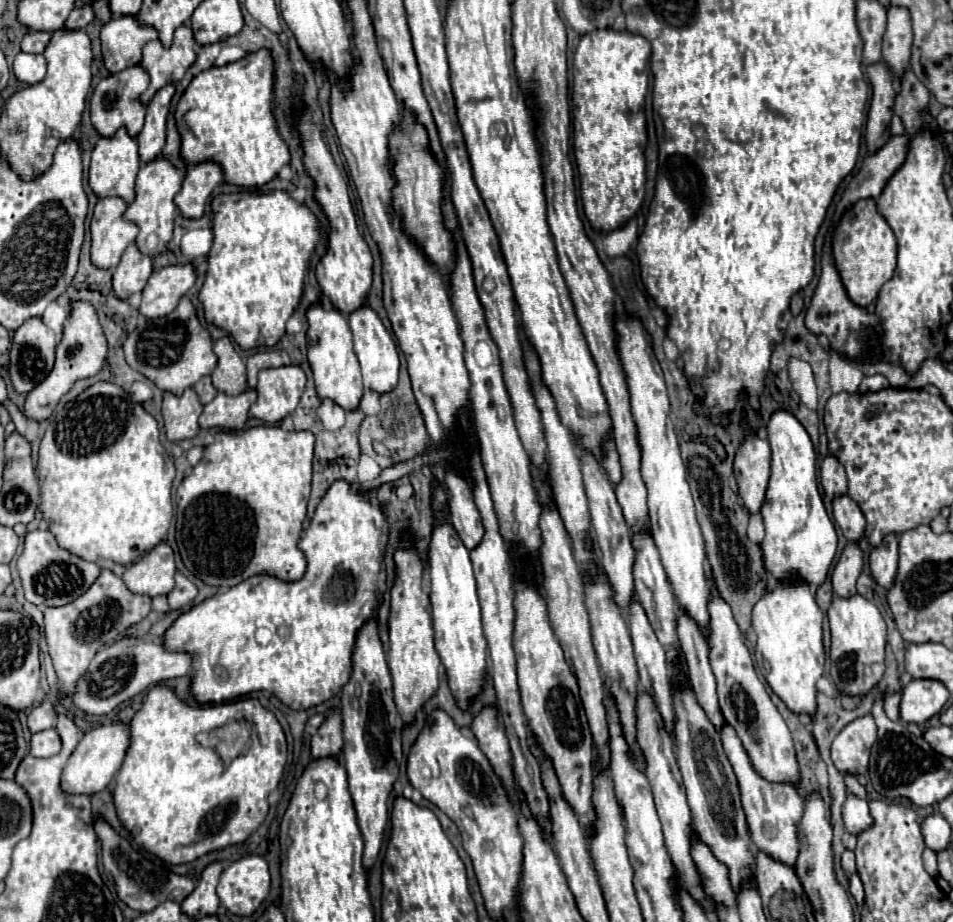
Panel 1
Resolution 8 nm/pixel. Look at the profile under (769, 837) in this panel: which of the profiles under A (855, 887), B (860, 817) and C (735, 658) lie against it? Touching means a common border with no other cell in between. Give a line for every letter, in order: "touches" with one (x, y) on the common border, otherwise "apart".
A: apart
B: apart
C: touches (752, 762)

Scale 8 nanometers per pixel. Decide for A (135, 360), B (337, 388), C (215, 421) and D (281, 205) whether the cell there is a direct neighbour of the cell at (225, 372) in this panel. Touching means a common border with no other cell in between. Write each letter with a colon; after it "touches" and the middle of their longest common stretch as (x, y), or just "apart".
A: touches (216, 357)
B: apart
C: touches (232, 395)
D: touches (233, 342)

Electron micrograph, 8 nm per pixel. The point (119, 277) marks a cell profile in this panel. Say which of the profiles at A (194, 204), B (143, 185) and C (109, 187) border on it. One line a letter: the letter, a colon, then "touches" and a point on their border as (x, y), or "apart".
A: apart
B: touches (140, 251)
C: apart

